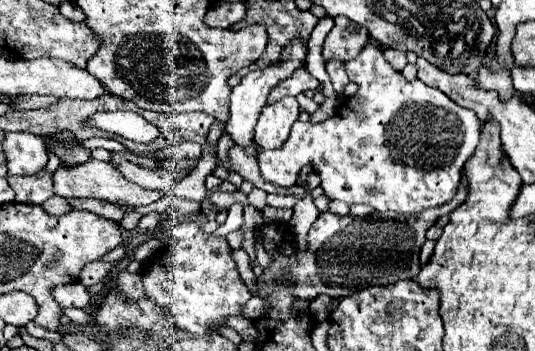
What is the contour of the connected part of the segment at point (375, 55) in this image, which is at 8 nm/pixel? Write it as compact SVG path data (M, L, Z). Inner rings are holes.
M374 42L366 44L366 48L346 64L346 74L360 90L338 106L338 114L334 118L320 124L298 120L294 122L284 148L262 150L258 154L262 176L272 184L290 188L296 184L298 172L310 164L320 174L324 194L330 200L368 204L378 212L418 214L452 200L460 186L462 168L474 154L480 138L478 116L468 108L460 108L440 90L426 86L418 78L412 82L404 80L404 76L384 60L382 50Z

